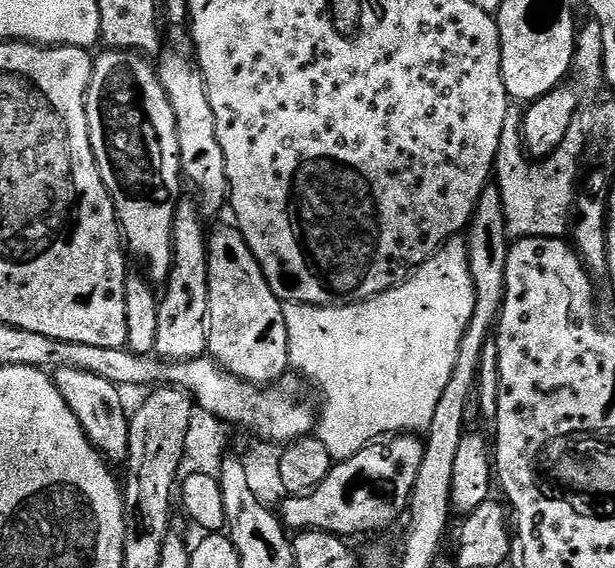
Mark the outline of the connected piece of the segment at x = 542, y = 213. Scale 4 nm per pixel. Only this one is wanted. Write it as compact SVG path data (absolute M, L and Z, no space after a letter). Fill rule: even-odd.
M515 110L508 111L505 130L501 130L501 142L495 159L494 183L501 194L505 210L508 237L524 240L530 236L568 235L573 224L573 205L577 195L577 177L580 175L579 155L585 152L585 136L582 131L568 132L565 142L552 156L536 162L523 148L523 118Z

